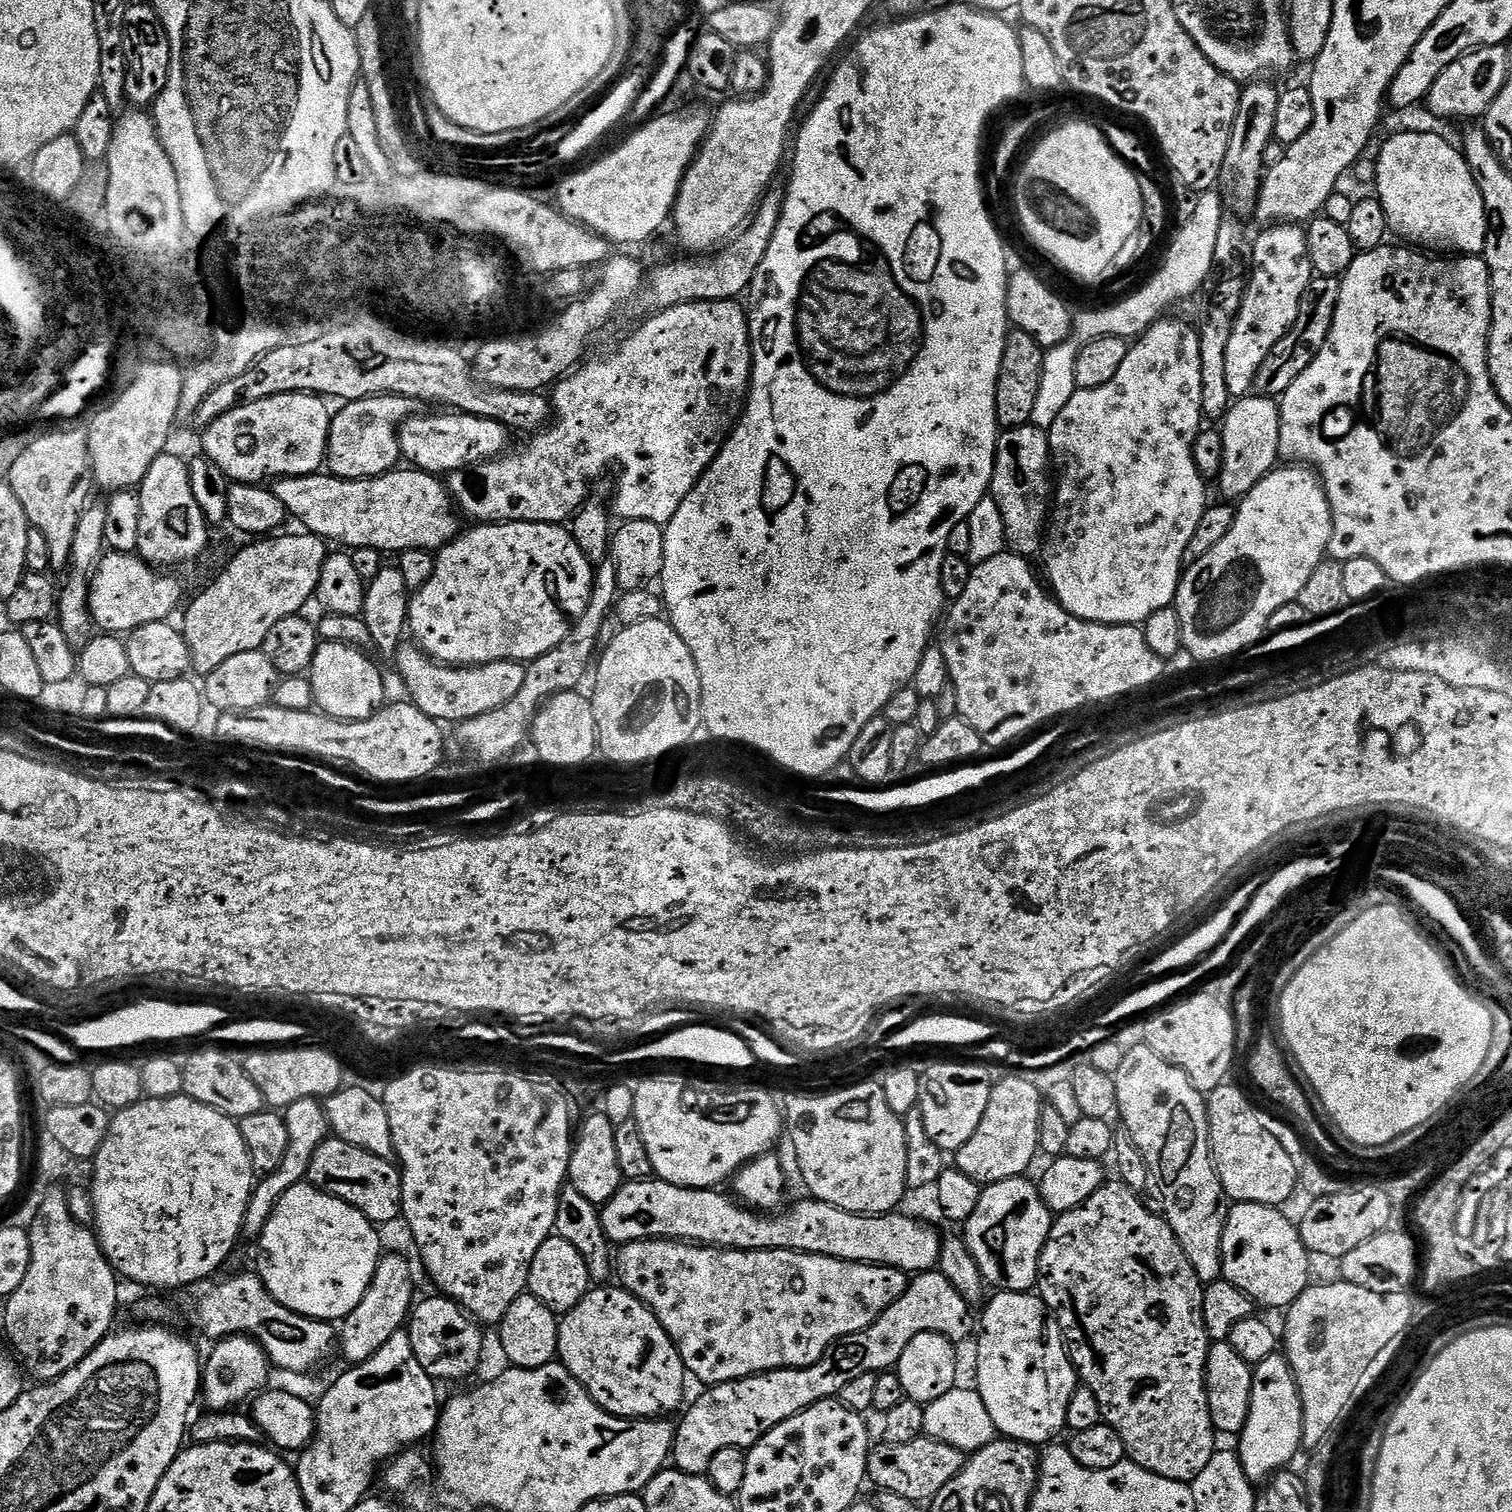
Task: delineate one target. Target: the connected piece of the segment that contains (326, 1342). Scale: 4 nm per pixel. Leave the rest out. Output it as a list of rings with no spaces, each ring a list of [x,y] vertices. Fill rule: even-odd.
[[[255,1271],[240,1272],[237,1276],[220,1279],[199,1280],[197,1284],[189,1284],[182,1292],[185,1310],[196,1319],[196,1328],[206,1339],[219,1342],[227,1336],[251,1336],[268,1355],[269,1365],[273,1369],[281,1368],[284,1372],[308,1372],[318,1367],[331,1354],[332,1348],[334,1352],[338,1344],[337,1329],[329,1321],[315,1320],[282,1306],[264,1289],[264,1283]]]

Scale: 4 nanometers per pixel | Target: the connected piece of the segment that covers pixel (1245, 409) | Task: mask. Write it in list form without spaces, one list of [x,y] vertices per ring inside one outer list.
[[[1255,394],[1237,399],[1224,415],[1222,435],[1224,466],[1218,477],[1218,485],[1225,501],[1236,502],[1254,490],[1254,486],[1258,486],[1258,482],[1262,482],[1262,478],[1266,478],[1281,459],[1279,403]]]

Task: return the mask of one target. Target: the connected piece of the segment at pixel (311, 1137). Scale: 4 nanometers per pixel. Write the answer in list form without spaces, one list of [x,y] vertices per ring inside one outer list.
[[[302,1098],[283,1109],[282,1115],[286,1122],[286,1131],[290,1134],[290,1143],[286,1145],[286,1154],[283,1155],[278,1170],[274,1170],[274,1174],[269,1176],[259,1177],[258,1183],[253,1187],[244,1219],[243,1231],[245,1233],[258,1234],[262,1231],[270,1214],[274,1214],[274,1206],[282,1198],[282,1194],[286,1194],[286,1190],[290,1190],[296,1184],[305,1183],[308,1167],[314,1158],[314,1150],[318,1150],[318,1146],[322,1146],[322,1142],[330,1136],[324,1105],[319,1099]]]

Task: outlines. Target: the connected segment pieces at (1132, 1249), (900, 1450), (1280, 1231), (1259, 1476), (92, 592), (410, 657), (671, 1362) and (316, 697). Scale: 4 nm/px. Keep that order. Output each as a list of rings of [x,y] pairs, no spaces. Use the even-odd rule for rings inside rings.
[[[1116,1178],[1109,1179],[1097,1192],[1090,1194],[1090,1198],[1082,1202],[1082,1206],[1069,1212],[1061,1212],[1055,1217],[1048,1241],[1040,1255],[1038,1295],[1058,1322],[1064,1343],[1068,1345],[1068,1356],[1077,1370],[1079,1383],[1085,1388],[1094,1390],[1094,1398],[1098,1398],[1102,1406],[1103,1423],[1118,1430],[1127,1459],[1131,1463],[1142,1466],[1154,1474],[1162,1474],[1162,1478],[1185,1482],[1191,1482],[1198,1474],[1202,1474],[1202,1470],[1206,1470],[1206,1462],[1210,1462],[1210,1458],[1218,1451],[1216,1444],[1218,1433],[1210,1418],[1210,1402],[1206,1386],[1210,1341],[1206,1334],[1206,1322],[1202,1318],[1204,1290],[1205,1285],[1201,1284],[1198,1274],[1194,1274],[1194,1266],[1190,1266],[1190,1258],[1186,1258],[1167,1219],[1163,1215],[1151,1212],[1134,1194],[1134,1190],[1130,1190]]]
[[[928,1435],[914,1438],[914,1442],[897,1444],[877,1443],[868,1454],[868,1480],[876,1483],[879,1491],[900,1495],[915,1502],[930,1502],[964,1468],[966,1453],[935,1440]]]
[[[1233,1203],[1228,1210],[1226,1226],[1222,1234],[1222,1262],[1224,1270],[1223,1279],[1228,1280],[1242,1294],[1252,1299],[1253,1305],[1264,1308],[1280,1308],[1287,1310],[1294,1301],[1310,1287],[1308,1280],[1308,1259],[1310,1253],[1304,1247],[1300,1237],[1299,1227],[1292,1224],[1283,1216],[1279,1207],[1271,1208],[1265,1204],[1238,1204]]]
[[[1277,1354],[1266,1358],[1261,1364],[1252,1369],[1252,1390],[1250,1392],[1250,1414],[1246,1418],[1246,1426],[1241,1430],[1238,1443],[1238,1455],[1242,1462],[1242,1470],[1246,1470],[1246,1478],[1254,1486],[1263,1485],[1272,1479],[1277,1472],[1283,1472],[1296,1456],[1296,1451],[1301,1451],[1304,1443],[1304,1411],[1302,1398],[1298,1390],[1298,1382],[1288,1364],[1287,1356]]]
[[[111,550],[105,551],[99,564],[96,565],[96,571],[91,573],[88,585],[88,609],[92,615],[93,625],[104,634],[127,634],[134,631],[138,626],[146,626],[150,622],[167,621],[171,617],[168,615],[176,607],[179,609],[186,600],[183,582],[172,575],[176,574],[165,574],[163,571],[153,568],[145,560],[141,560],[139,555]]]
[[[414,642],[401,643],[394,663],[408,691],[407,699],[415,708],[422,710],[422,714],[437,722],[470,722],[482,714],[490,714],[490,710],[498,710],[513,700],[526,682],[526,667],[521,661],[503,660],[479,664],[476,668],[455,668],[452,664],[432,659]]]
[[[622,1286],[593,1287],[559,1321],[559,1363],[612,1416],[629,1420],[664,1418],[684,1400],[686,1369],[658,1318]]]
[[[321,643],[310,669],[312,699],[325,716],[336,720],[368,720],[385,707],[384,676],[367,651],[349,644]]]

